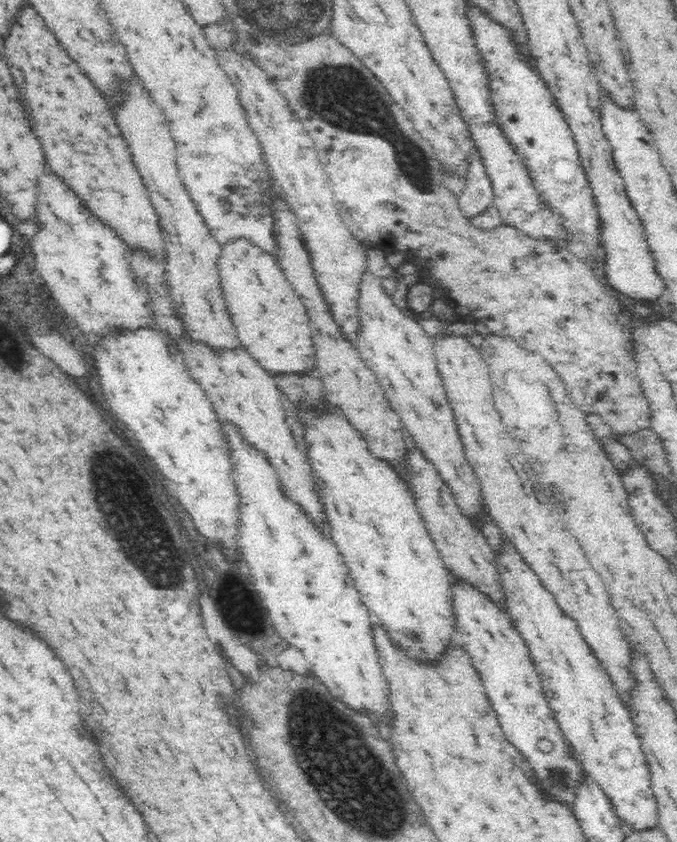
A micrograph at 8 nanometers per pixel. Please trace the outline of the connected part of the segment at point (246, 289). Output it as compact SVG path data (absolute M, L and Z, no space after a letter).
M236 238L222 246L218 274L228 314L250 356L256 356L270 372L310 370L314 364L314 346L308 314L300 296L282 274L280 264L276 264L276 256L270 256L248 238Z

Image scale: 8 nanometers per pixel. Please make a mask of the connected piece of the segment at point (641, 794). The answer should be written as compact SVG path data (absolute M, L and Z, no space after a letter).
M510 540L502 542L496 562L506 614L514 620L516 630L526 640L543 693L563 738L581 755L580 766L600 784L600 788L604 788L604 792L608 792L608 798L616 804L616 812L620 812L622 820L628 824L654 826L658 816L648 766L634 732L630 712L622 704L614 682L584 642L576 620L558 608L556 598L542 586L536 572L524 562Z

